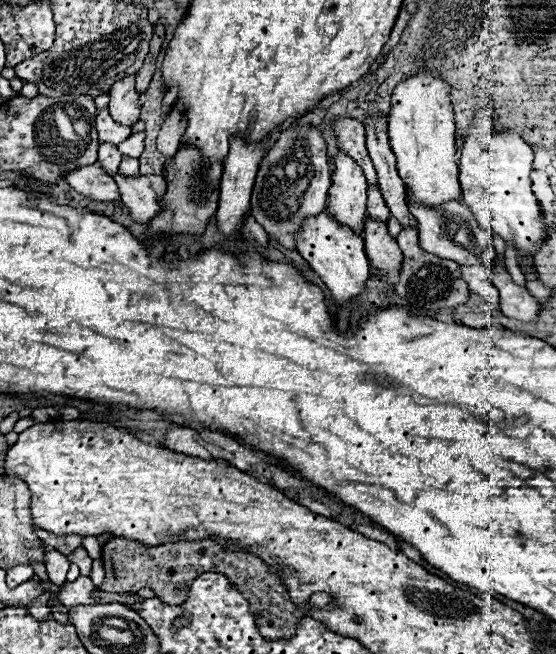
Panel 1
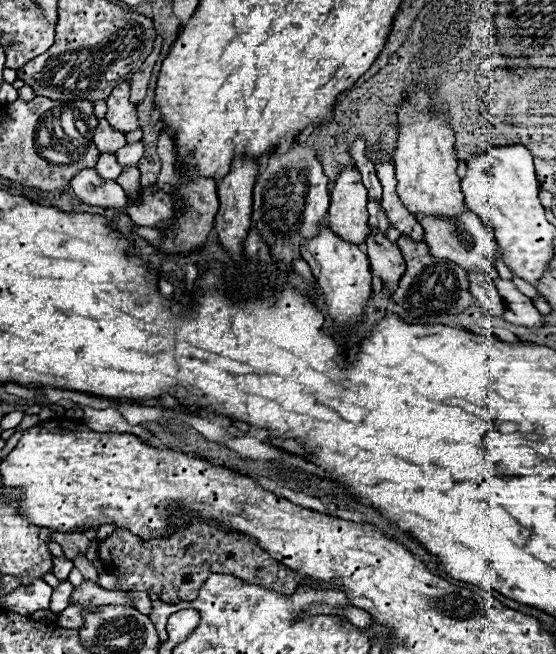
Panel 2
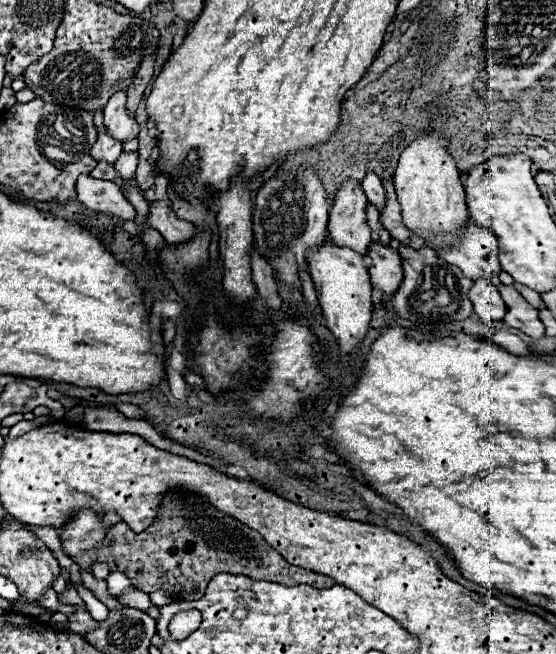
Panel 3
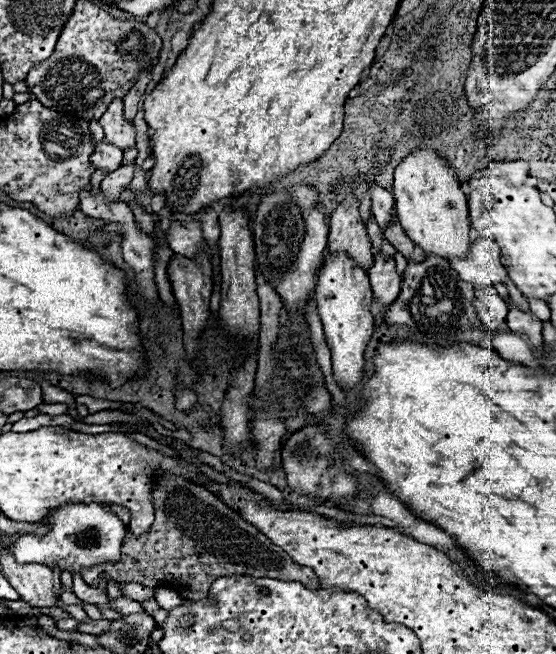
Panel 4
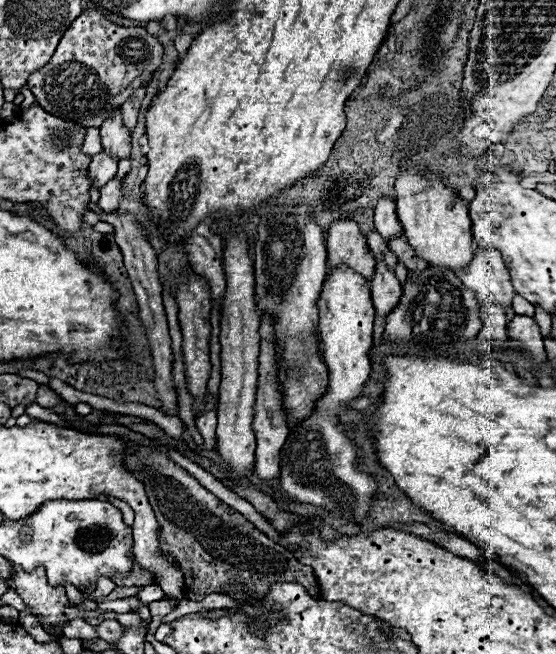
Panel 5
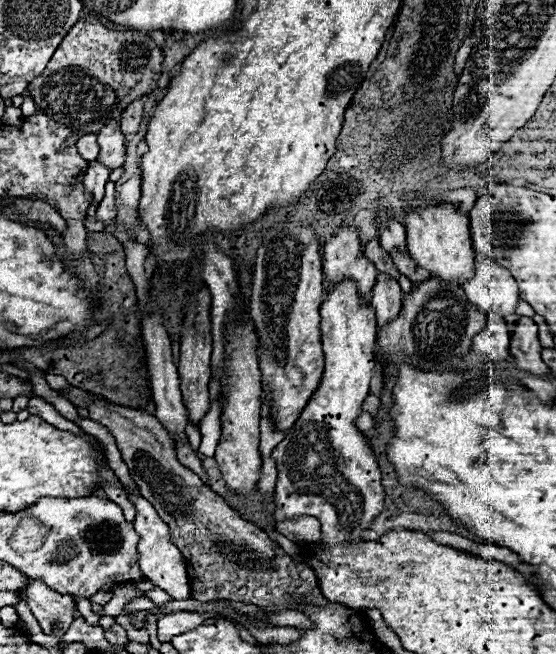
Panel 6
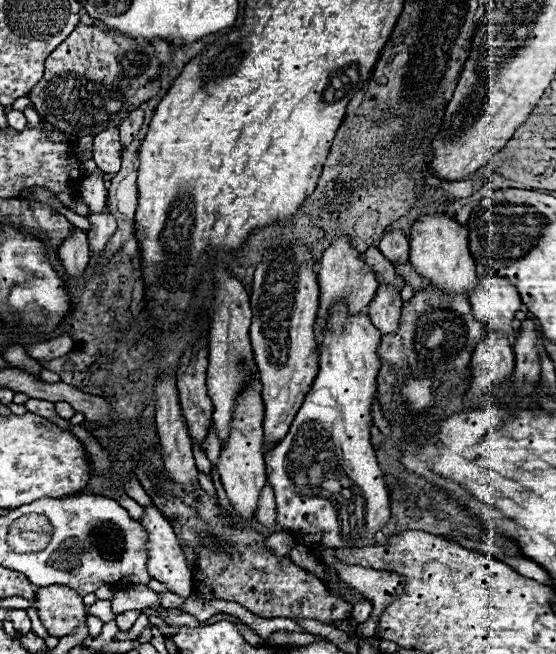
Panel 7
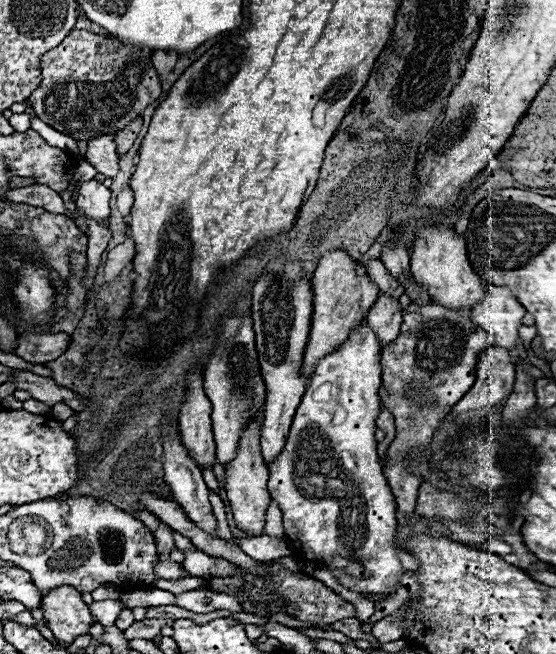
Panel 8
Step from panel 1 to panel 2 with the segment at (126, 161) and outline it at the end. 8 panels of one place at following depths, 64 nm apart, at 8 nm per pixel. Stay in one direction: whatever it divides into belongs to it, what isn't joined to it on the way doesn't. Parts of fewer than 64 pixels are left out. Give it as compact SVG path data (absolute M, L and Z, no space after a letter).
M126 166L122 168L122 174L118 176L116 180L126 194L130 196L136 196L138 190L140 190L140 172L138 172L138 166Z

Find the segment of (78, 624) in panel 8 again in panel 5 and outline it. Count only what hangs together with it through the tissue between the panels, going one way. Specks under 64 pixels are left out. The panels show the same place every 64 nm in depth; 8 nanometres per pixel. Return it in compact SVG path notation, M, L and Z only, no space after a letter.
M12 566L10 576L12 588L20 594L24 604L32 608L36 614L44 616L48 632L60 632L66 616L64 608L66 604L66 592L62 586L50 586L46 580L46 570L36 568L32 572Z

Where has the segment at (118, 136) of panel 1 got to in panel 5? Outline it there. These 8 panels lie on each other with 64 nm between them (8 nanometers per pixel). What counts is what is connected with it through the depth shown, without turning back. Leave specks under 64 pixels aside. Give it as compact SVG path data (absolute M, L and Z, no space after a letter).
M102 150L90 162L90 180L96 180L98 186L104 186L106 180L110 180L110 176L116 174L118 162L120 160L116 156L112 156L112 154L108 154L108 152Z

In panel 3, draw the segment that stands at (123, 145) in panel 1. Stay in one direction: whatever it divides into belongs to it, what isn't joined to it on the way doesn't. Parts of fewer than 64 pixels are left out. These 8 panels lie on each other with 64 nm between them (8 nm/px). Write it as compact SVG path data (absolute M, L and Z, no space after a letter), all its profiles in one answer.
M122 152L120 158L114 162L116 170L120 172L120 178L130 178L136 172L138 164L138 152Z

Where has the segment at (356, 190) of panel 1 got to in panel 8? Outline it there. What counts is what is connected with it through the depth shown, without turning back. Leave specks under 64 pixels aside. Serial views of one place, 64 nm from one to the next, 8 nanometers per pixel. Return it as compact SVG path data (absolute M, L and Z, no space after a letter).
M332 250L324 254L318 262L318 268L312 278L314 286L314 314L312 314L312 326L310 326L310 342L304 356L304 372L312 374L318 360L324 358L330 350L336 350L340 342L344 342L354 326L364 322L366 312L376 302L380 290L370 280L370 276L360 276L356 272L356 266L360 262L352 260L352 256L346 250Z

